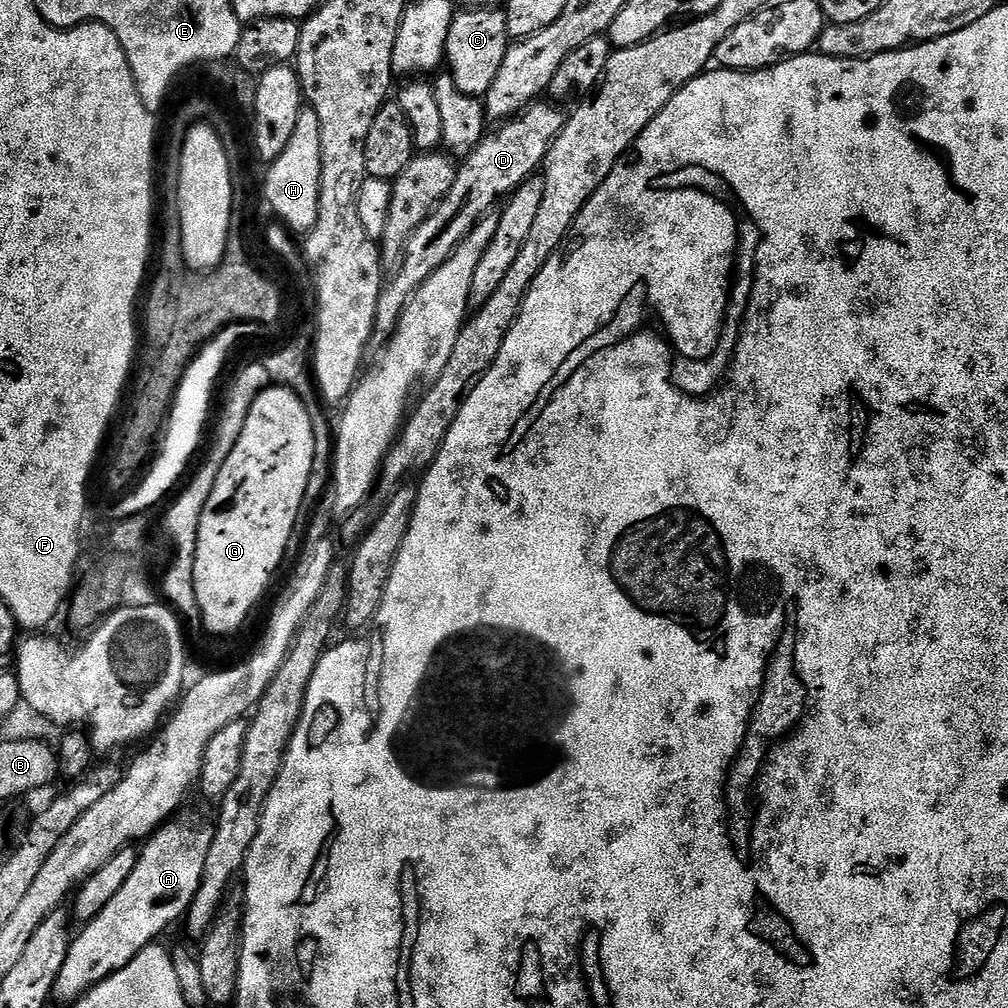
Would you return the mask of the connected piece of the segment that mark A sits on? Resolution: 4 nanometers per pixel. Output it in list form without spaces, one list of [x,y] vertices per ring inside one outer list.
[[[168,822],[156,829],[139,849],[140,857],[134,866],[134,874],[122,882],[122,890],[102,906],[102,910],[90,923],[83,925],[72,937],[72,945],[66,954],[66,962],[62,962],[62,970],[58,974],[58,982],[54,982],[53,997],[68,1006],[75,1005],[81,996],[85,996],[94,985],[101,984],[118,970],[122,970],[142,950],[157,943],[160,935],[172,923],[183,921],[188,915],[190,902],[194,902],[194,894],[198,894],[198,886],[202,882],[202,874],[206,866],[206,853],[210,851],[212,828],[204,824],[176,824]]]

